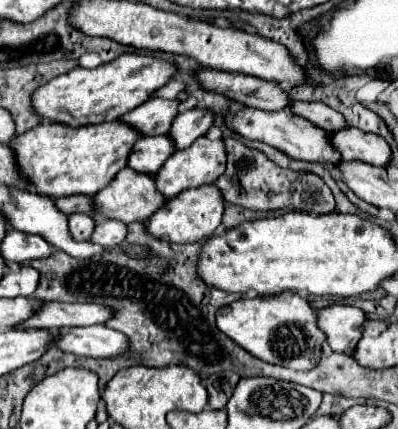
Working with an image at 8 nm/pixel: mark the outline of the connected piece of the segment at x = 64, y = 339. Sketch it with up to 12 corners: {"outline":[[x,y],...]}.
{"outline":[[109,326],[61,328],[57,346],[89,358],[129,352],[129,338]]}

